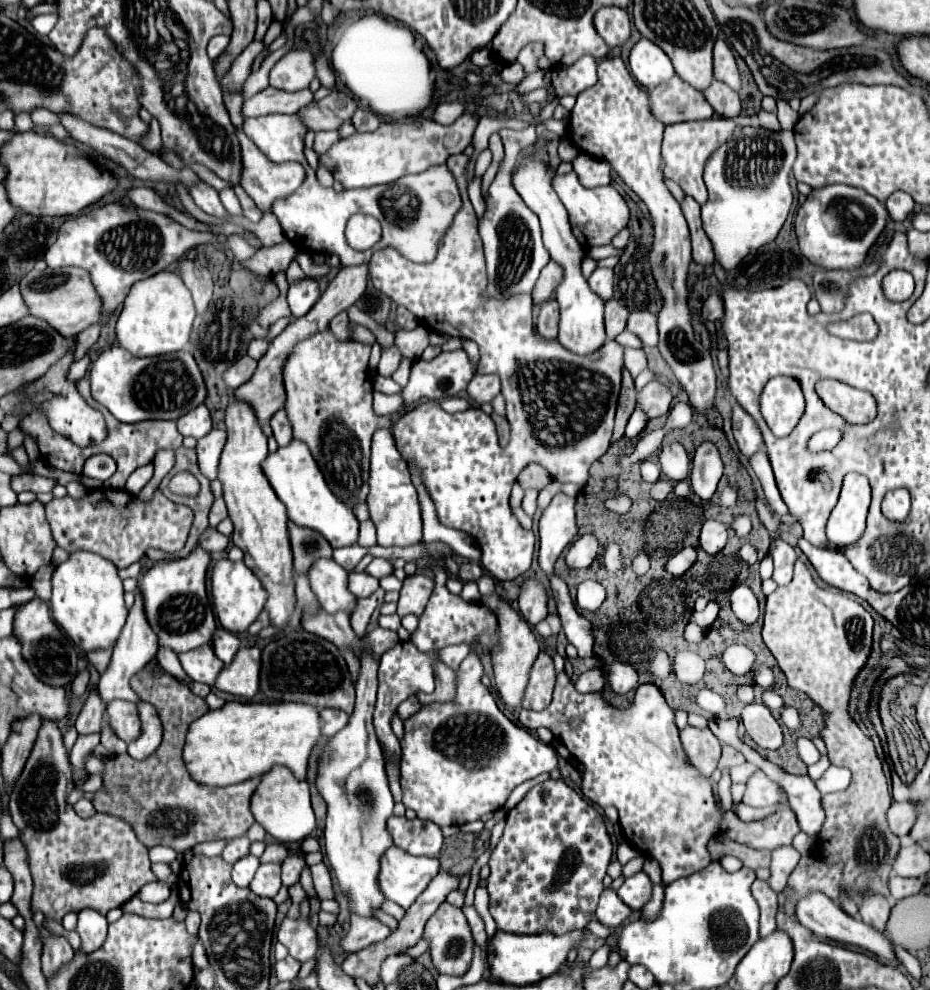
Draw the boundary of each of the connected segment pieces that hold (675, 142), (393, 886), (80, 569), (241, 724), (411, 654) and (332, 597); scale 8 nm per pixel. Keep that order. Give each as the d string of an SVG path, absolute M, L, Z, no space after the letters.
M711 117L705 121L683 121L665 127L663 139L663 173L665 177L677 181L681 189L693 197L699 205L707 201L707 189L703 183L703 167L707 159L737 131L733 119L727 117Z
M391 845L379 863L381 869L377 879L381 893L403 909L409 909L411 903L427 889L431 879L441 871L439 859L415 857L397 845Z
M77 551L65 563L59 563L53 573L51 611L57 625L71 637L71 641L85 653L97 649L111 649L127 619L123 601L123 585L117 567L101 555Z
M225 703L221 709L207 711L191 723L183 745L183 761L193 781L209 787L227 787L251 777L261 777L273 765L285 765L297 779L305 779L307 761L313 745L319 739L319 711L301 703Z
M411 641L397 643L391 651L387 651L381 657L381 665L379 665L379 693L377 693L377 705L375 705L373 723L375 723L375 731L377 731L377 737L379 737L381 745L383 745L383 749L391 757L389 763L387 763L387 769L397 769L397 761L399 761L399 739L391 731L393 711L409 695L417 695L417 691L425 691L425 693L433 691L433 661L435 659L437 659L435 653L421 655L421 651L417 651L417 647Z
M319 559L307 573L311 589L317 595L325 613L333 615L339 611L353 613L357 597L347 589L347 571L333 559Z

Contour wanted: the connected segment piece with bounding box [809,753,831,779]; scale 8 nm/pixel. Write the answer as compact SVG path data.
M823 753L823 755L821 755L821 759L819 759L815 765L811 765L811 767L809 767L809 775L811 775L811 779L819 779L819 777L825 773L825 769L827 769L829 765L831 765L831 763L829 763L827 755Z

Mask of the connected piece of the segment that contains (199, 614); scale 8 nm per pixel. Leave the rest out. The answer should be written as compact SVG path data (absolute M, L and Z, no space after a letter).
M195 549L189 557L155 563L139 581L147 619L155 629L159 643L165 647L171 647L175 653L183 653L209 643L217 627L209 597L207 597L207 589L205 589L209 563L211 563L211 553L207 553L205 549Z

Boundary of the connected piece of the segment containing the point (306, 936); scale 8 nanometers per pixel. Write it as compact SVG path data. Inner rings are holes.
M308 900L300 904L300 917L297 921L283 919L277 933L277 941L289 949L289 955L293 955L300 963L305 963L317 953L317 931L309 925L307 915L310 913Z

